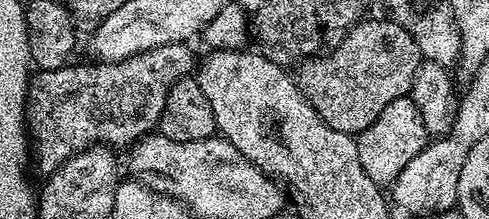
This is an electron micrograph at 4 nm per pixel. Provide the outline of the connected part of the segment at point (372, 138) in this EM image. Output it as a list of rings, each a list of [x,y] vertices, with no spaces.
[[[403,96],[390,102],[390,106],[386,106],[386,110],[382,110],[382,114],[378,114],[378,118],[374,118],[370,126],[366,126],[366,130],[359,132],[355,141],[362,170],[370,174],[375,184],[390,186],[398,178],[398,174],[406,170],[410,158],[414,158],[414,154],[421,152],[430,143],[430,137],[422,122],[422,114],[418,114],[418,106],[414,106],[411,98]]]

